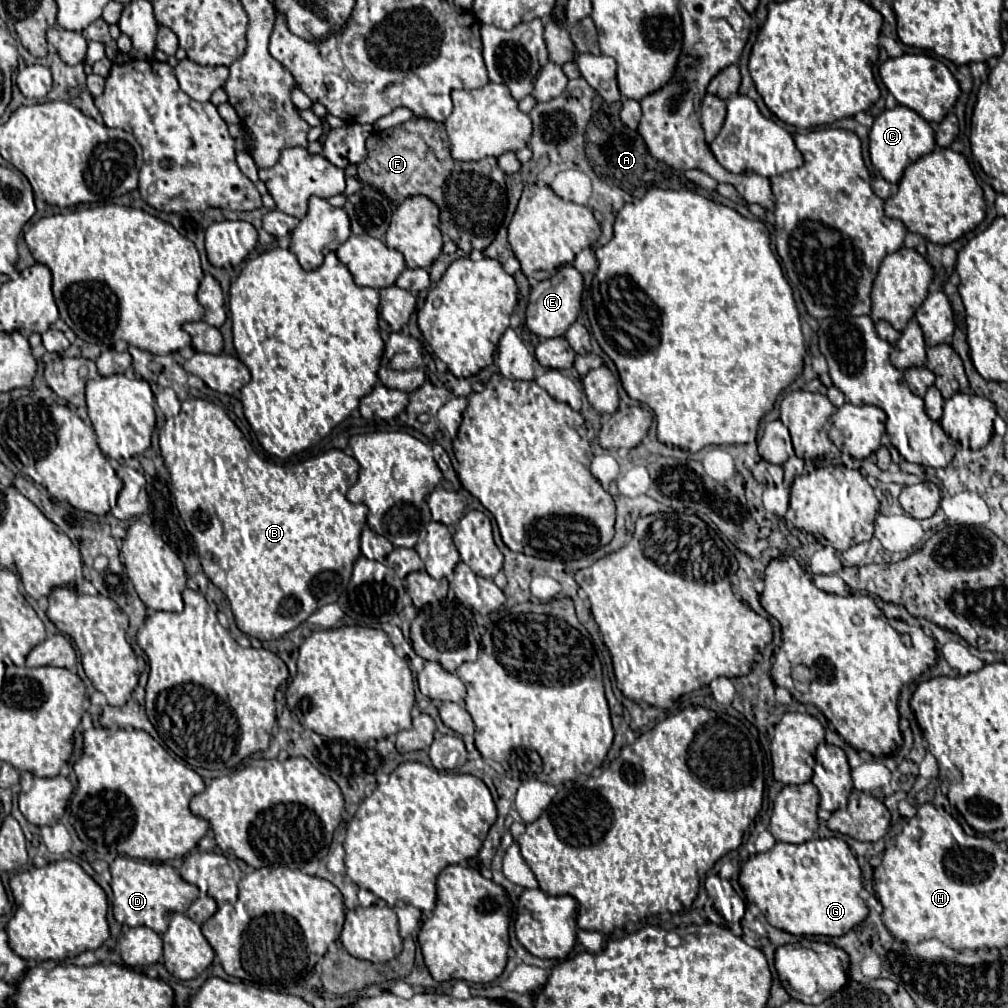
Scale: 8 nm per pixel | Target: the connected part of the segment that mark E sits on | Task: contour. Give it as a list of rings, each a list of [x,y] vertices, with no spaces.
[[[570,264],[562,266],[550,280],[544,280],[536,288],[532,288],[528,298],[528,308],[526,308],[526,326],[530,328],[530,332],[534,332],[538,338],[564,336],[582,308],[580,306],[582,288],[584,288],[582,274]]]

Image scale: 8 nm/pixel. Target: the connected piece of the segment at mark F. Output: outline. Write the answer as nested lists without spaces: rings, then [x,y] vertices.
[[[412,118],[390,130],[374,130],[368,140],[368,158],[358,164],[358,178],[380,188],[396,206],[410,196],[426,196],[440,208],[440,224],[460,250],[484,250],[492,244],[506,214],[504,172],[494,158],[458,162],[450,156],[444,124]]]

